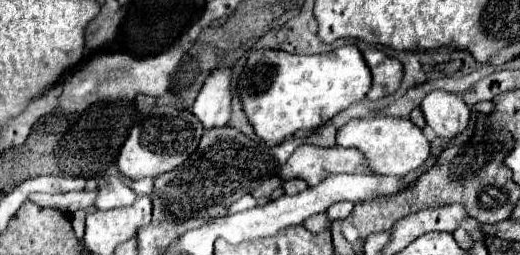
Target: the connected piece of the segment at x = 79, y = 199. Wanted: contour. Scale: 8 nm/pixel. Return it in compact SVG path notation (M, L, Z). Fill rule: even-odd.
M35 192L29 196L29 200L39 206L53 206L53 208L69 214L69 212L91 206L95 200L95 192L67 192L67 194L39 194L39 192Z

